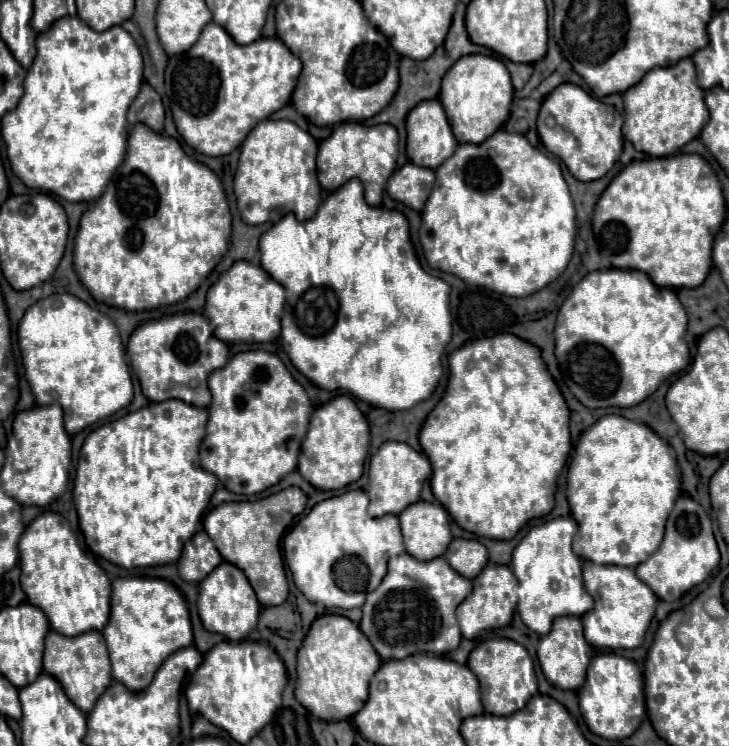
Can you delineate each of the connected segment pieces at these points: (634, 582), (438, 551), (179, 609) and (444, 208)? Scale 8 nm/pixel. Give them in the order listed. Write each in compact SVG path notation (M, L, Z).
M589 560L583 562L583 580L587 592L595 598L595 608L581 616L585 640L597 648L639 648L655 614L657 596L651 592L651 588L637 580L633 568L599 566Z
M419 500L401 512L401 532L405 550L417 560L443 556L451 542L449 514L441 504Z
M115 578L111 586L111 616L109 624L103 628L103 636L107 640L107 648L111 654L113 678L123 682L129 690L141 690L151 684L153 674L169 654L173 654L179 648L193 646L189 610L183 594L163 578Z
M497 130L493 136L489 136L489 140L481 142L479 146L477 144L459 144L455 154L449 160L445 160L445 164L441 164L441 168L437 168L435 174L437 174L437 180L435 180L433 192L431 192L429 200L425 202L425 208L421 212L423 224L419 228L419 240L423 246L423 254L425 254L431 268L451 272L467 284L481 286L481 288L487 288L491 292L515 296L515 298L523 298L523 296L529 296L529 294L545 288L549 282L553 282L565 270L565 266L571 260L573 240L575 240L575 208L573 208L573 200L569 194L569 186L563 180L559 164L555 160L551 160L549 156L545 156L543 152L539 152L537 148L533 148L523 134Z

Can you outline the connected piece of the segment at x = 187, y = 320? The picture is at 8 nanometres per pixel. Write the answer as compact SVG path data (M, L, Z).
M181 312L137 326L127 344L127 356L145 398L151 402L179 398L187 404L207 408L211 404L207 376L227 362L229 348L213 336L213 326L201 312Z

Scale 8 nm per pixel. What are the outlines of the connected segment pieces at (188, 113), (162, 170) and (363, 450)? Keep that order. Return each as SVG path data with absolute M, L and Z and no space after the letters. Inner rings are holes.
M209 22L203 28L197 44L193 44L193 48L183 52L181 56L171 56L165 70L165 82L171 98L175 126L187 146L207 156L225 156L237 146L241 146L245 136L261 120L281 110L291 100L299 72L301 60L293 56L293 52L289 52L289 48L281 44L279 38L259 38L253 44L241 46L225 32L225 28Z
M135 124L127 140L127 156L113 174L105 192L83 212L75 236L73 266L97 302L121 310L149 310L185 300L227 252L231 238L231 212L225 190L211 168L187 156L175 138Z
M341 394L319 406L309 422L307 436L301 444L299 472L301 476L321 490L337 490L361 478L365 458L369 452L369 424L357 404Z

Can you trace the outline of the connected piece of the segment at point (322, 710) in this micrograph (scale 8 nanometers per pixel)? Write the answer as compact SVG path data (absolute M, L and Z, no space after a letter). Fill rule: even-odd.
M339 614L319 616L313 622L313 628L309 628L305 644L297 652L299 704L309 708L309 712L321 720L347 720L363 708L369 696L369 680L379 664L381 658L353 620Z

